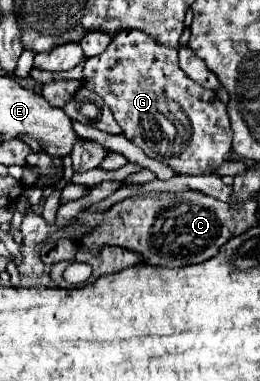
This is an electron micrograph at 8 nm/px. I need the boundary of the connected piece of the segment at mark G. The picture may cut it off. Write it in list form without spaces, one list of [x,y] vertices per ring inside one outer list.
[[[134,29],[130,33],[118,33],[104,53],[90,57],[82,69],[82,83],[94,91],[112,109],[114,119],[124,131],[124,137],[136,143],[150,159],[156,159],[182,175],[208,175],[220,163],[224,163],[232,151],[232,129],[226,105],[212,89],[204,89],[178,65],[178,49],[158,45],[154,37]]]

